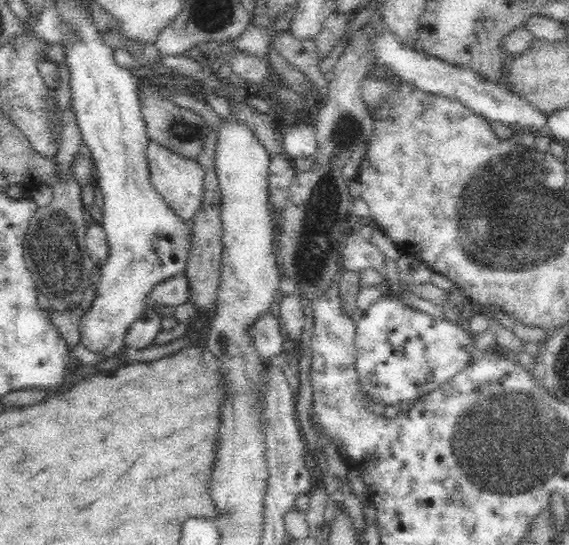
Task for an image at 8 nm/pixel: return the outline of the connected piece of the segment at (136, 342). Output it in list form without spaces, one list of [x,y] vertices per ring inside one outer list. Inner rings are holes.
[[[142,305],[140,315],[124,331],[124,345],[136,351],[150,349],[150,341],[158,331],[162,331],[162,315],[152,305]]]

